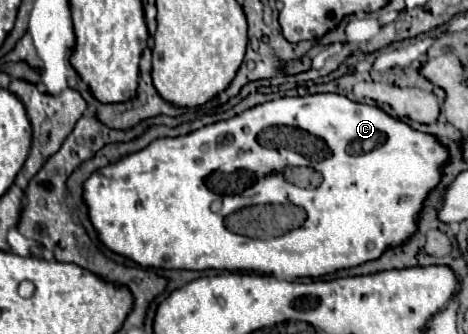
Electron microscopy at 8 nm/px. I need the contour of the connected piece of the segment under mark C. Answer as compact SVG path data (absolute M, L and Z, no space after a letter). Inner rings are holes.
M335 93L305 95L305 97L281 97L281 99L273 99L273 101L255 105L255 107L251 107L251 109L247 109L247 111L243 111L243 113L231 117L231 119L217 121L213 125L205 125L205 127L201 127L197 131L191 131L187 135L155 139L145 149L129 153L123 159L97 169L83 183L83 201L89 207L89 221L95 227L97 237L101 239L101 243L109 251L113 251L117 255L123 255L123 257L139 263L141 267L153 267L153 269L164 270L257 271L257 273L265 273L267 275L273 273L273 276L277 277L277 279L293 281L297 277L321 277L325 273L333 273L333 271L339 271L339 269L361 265L365 261L377 259L387 247L397 247L403 241L407 241L413 235L413 231L415 231L415 215L423 207L425 195L441 179L441 165L445 161L447 161L447 151L445 151L445 147L441 147L435 141L435 137L411 129L409 125L405 125L405 123L389 117L387 113L383 113L379 107L365 105L365 103L353 103L351 99L347 99L343 95L335 95ZM287 165L307 165L307 167L319 169L319 173L323 177L321 185L317 189L299 189L299 187L293 187L291 183L285 183L281 173L283 173L283 169ZM257 203L293 203L293 205L299 205L299 207L305 209L307 219L305 219L305 223L301 227L289 231L283 237L269 239L269 241L247 239L247 237L241 237L241 235L233 235L229 229L225 229L223 219L229 213L233 213L235 209L241 209L245 205L257 205Z

